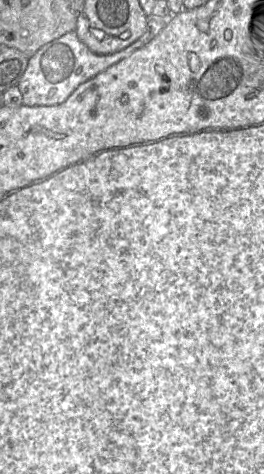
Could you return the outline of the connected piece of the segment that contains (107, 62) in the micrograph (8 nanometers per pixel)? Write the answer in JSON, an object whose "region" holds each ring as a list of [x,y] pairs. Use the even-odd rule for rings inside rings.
{"region":[[[75,30],[70,31],[46,43],[29,57],[27,68],[17,85],[22,94],[22,104],[25,106],[61,104],[67,100],[80,84],[128,57],[141,46],[143,46],[143,42],[139,38],[118,52],[97,54],[79,40]]]}

